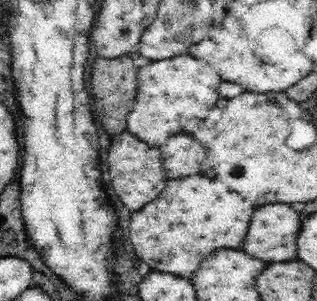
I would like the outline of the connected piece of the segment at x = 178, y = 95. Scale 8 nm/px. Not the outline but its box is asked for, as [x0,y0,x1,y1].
[128,56,220,146]

